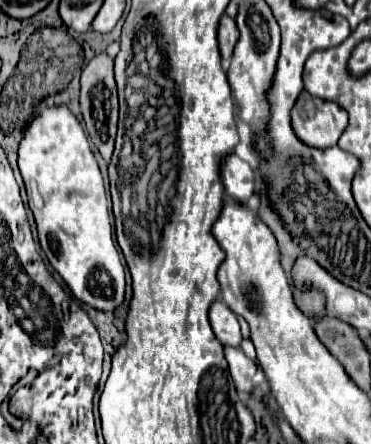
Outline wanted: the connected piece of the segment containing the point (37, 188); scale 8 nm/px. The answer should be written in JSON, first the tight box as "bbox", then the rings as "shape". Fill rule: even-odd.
{"bbox":[18,106,126,312],"shape":[[[66,106],[46,108],[40,116],[32,120],[18,148],[18,168],[24,178],[28,204],[38,226],[40,246],[52,268],[62,276],[62,280],[66,282],[66,286],[70,288],[76,300],[100,312],[114,312],[124,302],[126,274],[124,274],[124,266],[120,264],[116,246],[112,242],[112,226],[110,226],[104,182],[98,170],[98,162],[94,158],[94,152],[90,150],[88,138],[80,122]]]}

